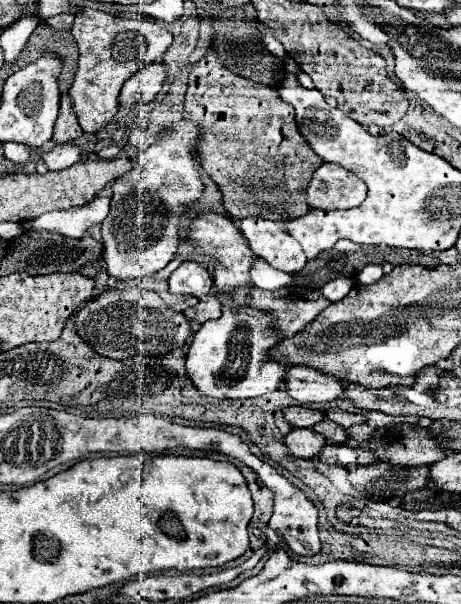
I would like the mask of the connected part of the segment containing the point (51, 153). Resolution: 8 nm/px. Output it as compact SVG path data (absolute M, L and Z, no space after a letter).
M71 142L65 146L53 146L53 150L39 150L39 156L47 168L67 168L71 166L69 160L81 160L79 148L75 148Z

